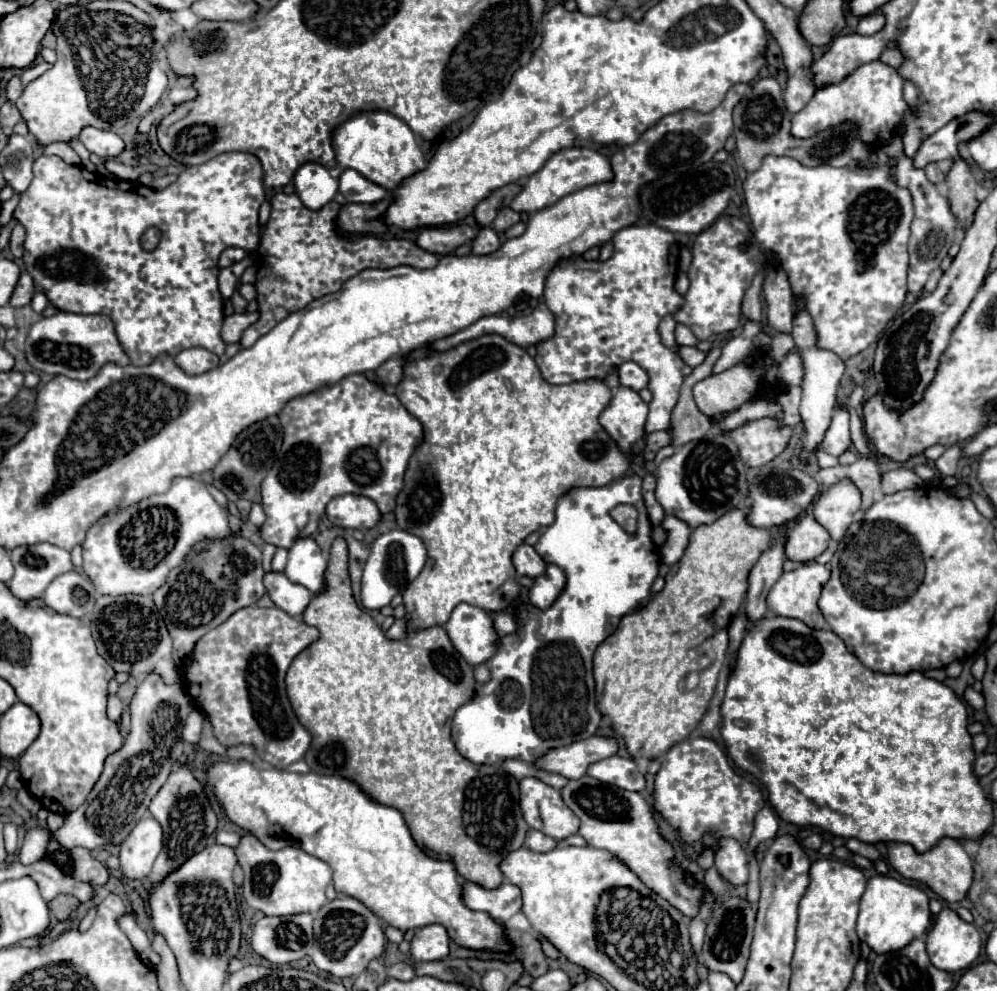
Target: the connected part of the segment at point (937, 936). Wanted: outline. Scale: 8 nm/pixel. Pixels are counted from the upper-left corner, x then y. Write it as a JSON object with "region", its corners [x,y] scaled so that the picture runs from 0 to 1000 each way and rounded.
{"region":[[[954,917],[940,923],[938,935],[928,948],[934,972],[944,980],[970,978],[984,960],[984,946],[978,933],[968,931]]]}

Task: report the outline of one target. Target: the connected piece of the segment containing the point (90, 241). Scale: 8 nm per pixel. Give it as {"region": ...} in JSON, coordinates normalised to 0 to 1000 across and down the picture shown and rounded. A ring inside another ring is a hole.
{"region":[[[222,154],[218,158],[214,158],[208,164],[202,166],[194,166],[188,169],[180,181],[176,185],[172,185],[168,191],[163,193],[155,193],[151,189],[145,187],[135,187],[129,183],[119,183],[119,181],[107,181],[101,175],[91,175],[85,169],[75,169],[75,166],[67,166],[61,158],[55,156],[41,156],[35,164],[33,164],[33,183],[27,189],[27,193],[23,193],[19,197],[19,207],[13,213],[13,221],[19,223],[25,229],[25,245],[23,245],[23,267],[25,273],[33,280],[35,284],[35,294],[47,298],[49,306],[59,312],[59,314],[69,314],[69,316],[103,316],[109,318],[115,326],[115,334],[119,340],[119,346],[123,348],[125,356],[129,358],[133,368],[149,368],[155,360],[159,360],[161,356],[170,356],[170,358],[178,358],[184,352],[190,350],[204,350],[216,358],[224,358],[226,356],[226,346],[222,344],[222,328],[224,328],[224,300],[218,292],[218,277],[220,277],[220,269],[218,269],[218,261],[222,257],[224,251],[228,249],[242,249],[248,255],[254,255],[260,247],[260,209],[266,203],[266,191],[264,191],[264,169],[260,164],[260,160],[252,154]],[[147,229],[157,229],[161,233],[161,241],[159,247],[153,253],[145,253],[141,249],[141,237]]]}

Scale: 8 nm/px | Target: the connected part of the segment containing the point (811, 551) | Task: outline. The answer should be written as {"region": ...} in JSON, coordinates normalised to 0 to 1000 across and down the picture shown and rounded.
{"region":[[[807,520],[795,534],[789,538],[787,562],[799,568],[811,568],[829,554],[831,538],[819,528],[815,520]]]}

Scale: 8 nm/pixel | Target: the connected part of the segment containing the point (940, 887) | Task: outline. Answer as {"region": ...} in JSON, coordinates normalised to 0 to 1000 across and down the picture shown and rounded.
{"region":[[[944,847],[936,857],[930,861],[918,861],[918,857],[910,851],[892,851],[892,871],[894,875],[904,881],[908,887],[922,889],[930,893],[934,899],[938,899],[946,909],[950,911],[960,911],[970,905],[976,887],[978,887],[978,877],[976,877],[976,867],[968,861],[962,849],[958,847]]]}

